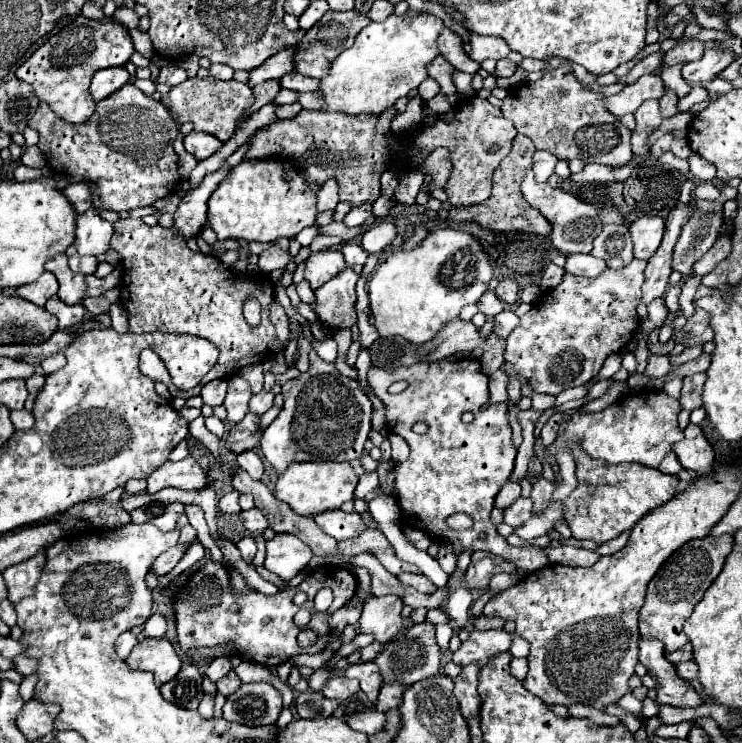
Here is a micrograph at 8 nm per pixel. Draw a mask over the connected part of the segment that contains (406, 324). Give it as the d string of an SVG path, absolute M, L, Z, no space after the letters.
M440 228L430 232L414 250L396 252L376 268L368 282L370 310L380 336L402 336L412 344L428 342L466 304L478 302L492 278L490 256L464 230Z

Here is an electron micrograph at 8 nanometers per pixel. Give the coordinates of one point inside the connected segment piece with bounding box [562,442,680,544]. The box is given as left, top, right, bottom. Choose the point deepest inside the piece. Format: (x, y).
(608, 499)

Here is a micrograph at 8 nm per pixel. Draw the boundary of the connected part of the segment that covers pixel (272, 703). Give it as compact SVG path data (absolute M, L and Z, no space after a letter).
M266 682L242 684L240 690L230 694L224 704L224 718L246 726L276 724L282 710L282 696Z

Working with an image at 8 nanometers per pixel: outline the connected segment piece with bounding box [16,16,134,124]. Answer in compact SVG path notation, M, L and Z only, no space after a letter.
M78 16L68 28L52 36L16 70L16 78L32 84L34 94L46 102L62 120L72 124L86 122L96 108L90 96L90 80L94 72L110 66L124 66L134 52L134 44L122 24L110 20L106 24Z

